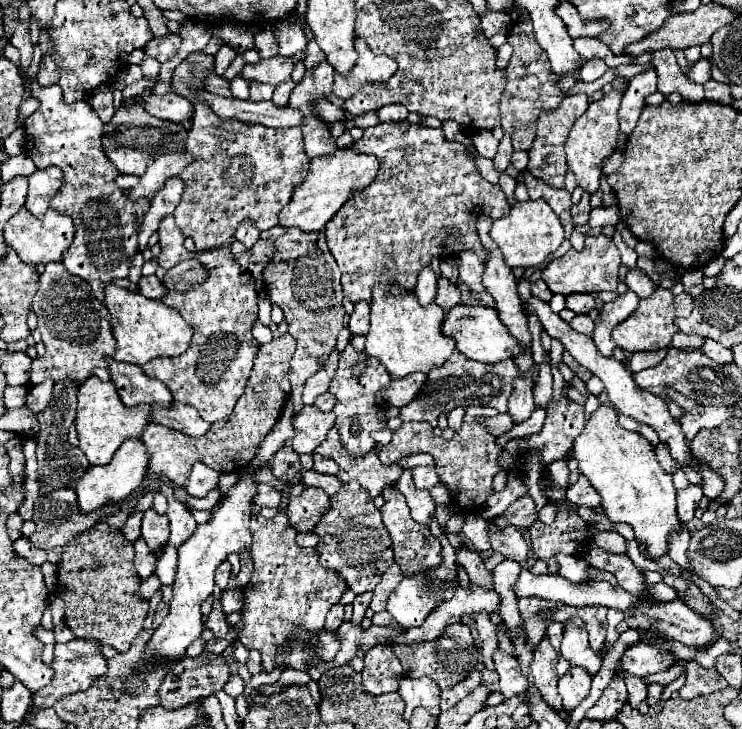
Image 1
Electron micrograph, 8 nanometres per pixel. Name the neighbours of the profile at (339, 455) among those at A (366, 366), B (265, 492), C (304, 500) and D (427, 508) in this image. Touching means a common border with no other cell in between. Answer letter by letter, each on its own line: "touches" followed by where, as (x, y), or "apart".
A: touches (342, 443)
B: apart
C: apart
D: apart

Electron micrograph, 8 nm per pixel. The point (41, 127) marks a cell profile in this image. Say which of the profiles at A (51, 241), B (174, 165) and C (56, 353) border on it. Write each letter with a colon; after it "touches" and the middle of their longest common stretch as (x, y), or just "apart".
A: touches (73, 227)
B: touches (135, 199)
C: touches (84, 280)

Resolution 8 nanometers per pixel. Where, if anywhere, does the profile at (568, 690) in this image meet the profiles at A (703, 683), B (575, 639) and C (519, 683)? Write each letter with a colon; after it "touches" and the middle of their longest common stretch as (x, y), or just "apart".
A: apart
B: touches (582, 668)
C: apart

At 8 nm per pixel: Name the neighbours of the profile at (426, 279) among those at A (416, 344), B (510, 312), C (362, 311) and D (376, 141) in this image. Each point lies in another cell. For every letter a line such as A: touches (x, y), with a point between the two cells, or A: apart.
A: touches (419, 302)
B: apart
C: apart
D: touches (418, 276)

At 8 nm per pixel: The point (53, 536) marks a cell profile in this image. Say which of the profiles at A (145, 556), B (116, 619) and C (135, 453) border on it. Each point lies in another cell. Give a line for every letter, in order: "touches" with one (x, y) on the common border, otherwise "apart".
A: apart
B: touches (90, 527)
C: touches (93, 510)

